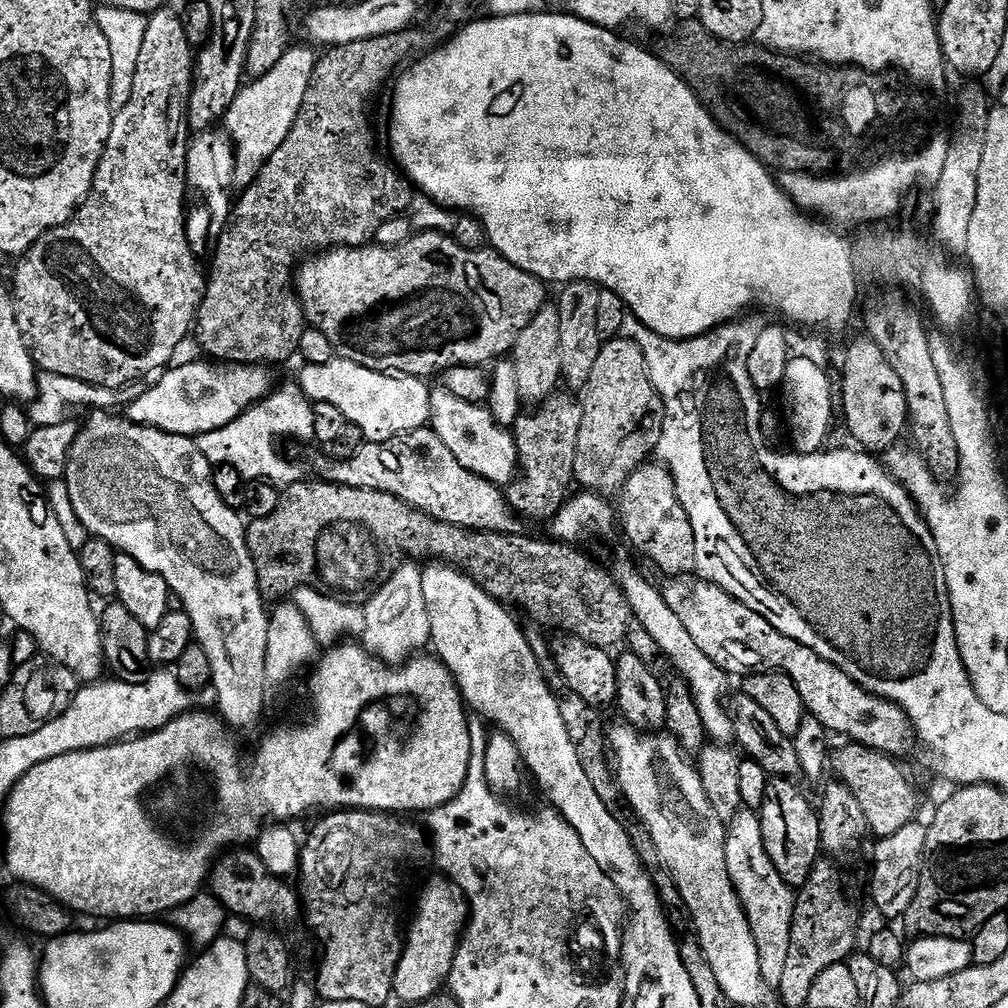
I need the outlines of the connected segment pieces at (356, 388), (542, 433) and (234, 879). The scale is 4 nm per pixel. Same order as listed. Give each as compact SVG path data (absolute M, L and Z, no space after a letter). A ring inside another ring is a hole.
M339 358L325 364L304 364L301 369L300 391L315 403L330 402L330 406L338 406L346 414L349 425L361 430L365 441L382 444L423 428L431 421L432 392L419 376L375 372Z
M553 394L543 404L531 410L521 411L516 419L514 435L516 449L520 455L519 472L516 479L506 488L508 505L512 507L513 512L517 514L525 512L526 515L533 516L536 520L544 520L544 522L554 519L564 501L569 499L568 487L573 487L574 484L574 462L578 454L578 430L582 430L583 403L577 397L575 400L572 396L560 395Z
M240 850L237 856L228 854L223 857L213 867L212 875L210 877L210 892L211 895L215 896L221 904L224 905L225 909L233 916L240 916L251 922L255 922L257 925L264 926L269 920L269 925L280 926L276 924L292 924L296 919L301 919L302 916L302 900L298 895L297 889L292 888L288 885L287 879L275 876L269 868L262 862L262 858L254 850Z

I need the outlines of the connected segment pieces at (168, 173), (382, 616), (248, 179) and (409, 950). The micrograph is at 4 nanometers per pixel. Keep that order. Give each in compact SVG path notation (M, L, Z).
M171 6L159 8L156 12L151 13L148 21L148 29L146 30L146 38L142 40L142 54L138 58L138 70L134 70L134 90L130 94L130 102L126 102L126 106L122 106L120 112L115 113L112 117L112 129L110 130L110 138L106 142L106 150L100 159L100 165L96 171L96 177L92 183L92 188L88 191L88 197L84 199L84 203L76 210L76 215L72 219L67 220L62 226L51 228L42 238L38 238L34 242L34 246L30 246L30 250L19 257L16 268L16 277L10 280L10 291L16 302L16 317L20 323L20 330L24 333L27 343L30 345L31 351L34 353L37 369L49 372L50 374L62 374L66 378L78 378L87 384L97 384L103 388L122 388L126 384L143 381L143 376L148 376L151 372L159 373L161 370L167 369L173 363L172 355L180 348L180 343L193 331L196 317L200 311L200 304L204 300L204 290L206 287L205 273L200 273L200 268L196 265L196 256L192 253L192 244L188 241L188 232L184 229L184 192L189 191L187 178L187 154L188 145L190 143L190 129L188 127L188 103L190 102L190 94L192 93L192 78L194 75L194 49L186 38L186 30L184 29L184 21L179 11L175 12Z
M419 563L401 564L372 599L363 605L367 619L363 647L376 659L393 666L403 666L413 656L423 653L432 638L430 610L426 606L426 594L422 594L422 568L416 564Z
M296 45L291 47L274 70L241 87L234 102L228 108L224 126L236 146L235 183L237 185L247 186L256 181L262 166L273 156L278 147L282 146L289 137L290 130L295 126L298 111L301 110L318 59L312 52L314 50L308 48L296 47Z
M439 878L432 881L426 890L426 901L418 908L418 918L408 929L405 950L400 956L395 974L393 995L418 1006L422 1001L439 995L452 972L453 961L470 918L467 896L451 879Z

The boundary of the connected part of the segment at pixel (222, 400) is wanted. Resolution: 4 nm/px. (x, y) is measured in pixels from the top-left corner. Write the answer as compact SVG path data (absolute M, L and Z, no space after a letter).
M216 362L207 363L184 364L181 368L173 367L171 370L165 371L159 377L161 380L153 388L149 387L134 403L127 405L127 419L134 421L135 424L149 424L152 428L169 432L175 436L195 438L206 434L210 430L218 430L222 426L234 422L246 409L251 408L253 404L260 403L265 396L269 395L270 389L273 387L272 380L268 377L269 369L267 367L224 367Z

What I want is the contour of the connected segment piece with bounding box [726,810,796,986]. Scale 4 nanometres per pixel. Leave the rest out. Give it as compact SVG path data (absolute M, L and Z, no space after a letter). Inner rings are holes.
M741 810L736 819L731 821L727 833L726 866L728 867L728 873L732 879L732 885L736 888L740 903L744 905L744 913L750 922L750 930L754 934L754 942L758 946L762 978L770 986L776 986L779 985L782 978L782 970L786 966L786 953L790 950L790 930L792 929L792 919L796 909L794 889L783 880L782 874L775 869L774 862L770 860L766 847L763 845L760 817L755 811Z

